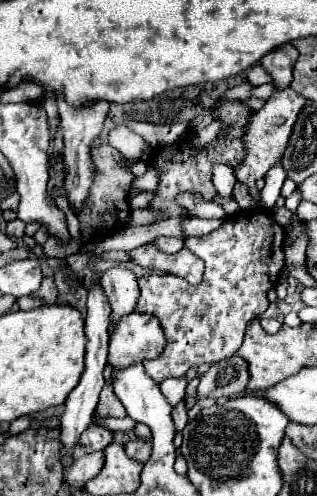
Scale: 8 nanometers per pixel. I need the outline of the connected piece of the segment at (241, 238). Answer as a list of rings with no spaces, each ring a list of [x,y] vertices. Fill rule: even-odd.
[[[239,210],[215,232],[185,239],[184,246],[205,263],[203,280],[197,286],[175,274],[139,278],[141,296],[135,310],[157,316],[167,336],[165,354],[157,360],[143,361],[147,376],[155,384],[171,376],[185,376],[191,366],[231,358],[239,350],[247,322],[259,318],[269,306],[265,294],[277,284],[283,270],[283,242],[285,230],[275,224],[267,210]]]

